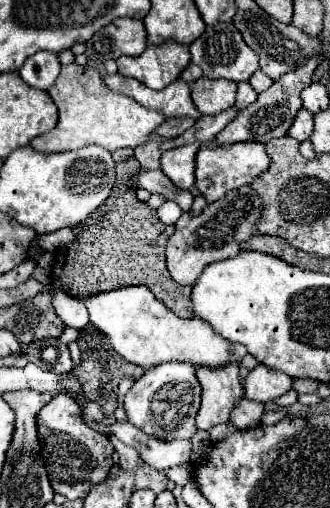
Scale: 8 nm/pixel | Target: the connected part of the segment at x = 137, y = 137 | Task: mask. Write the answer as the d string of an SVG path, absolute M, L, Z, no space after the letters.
M62 66L58 80L48 90L48 94L58 108L58 124L50 132L30 140L30 146L40 152L68 152L92 144L102 146L108 152L114 152L118 148L134 148L136 144L144 144L154 128L164 122L164 116L160 112L148 110L136 104L132 98L108 90L98 70L90 66Z

